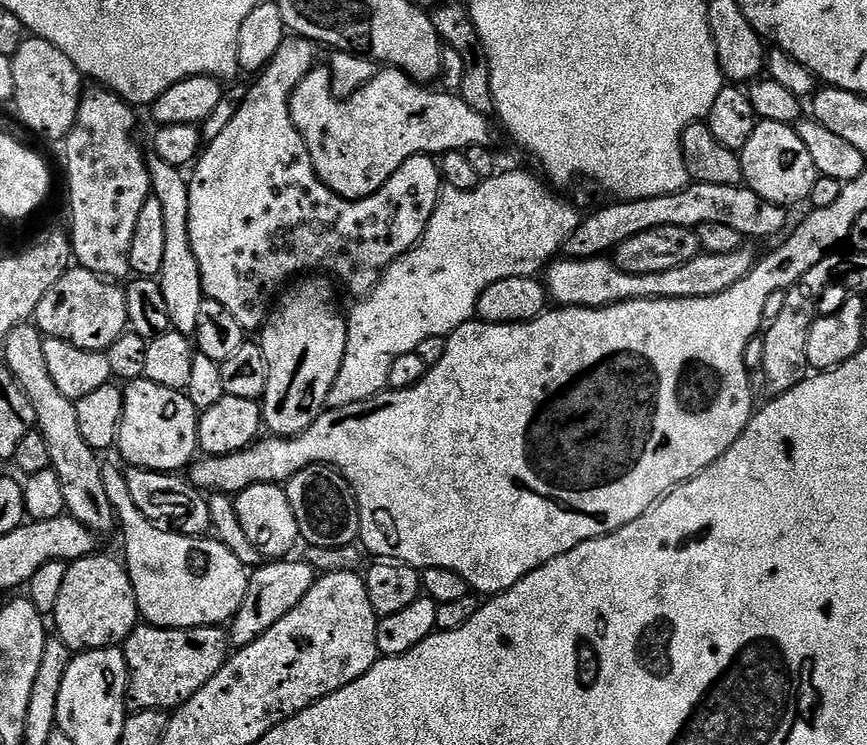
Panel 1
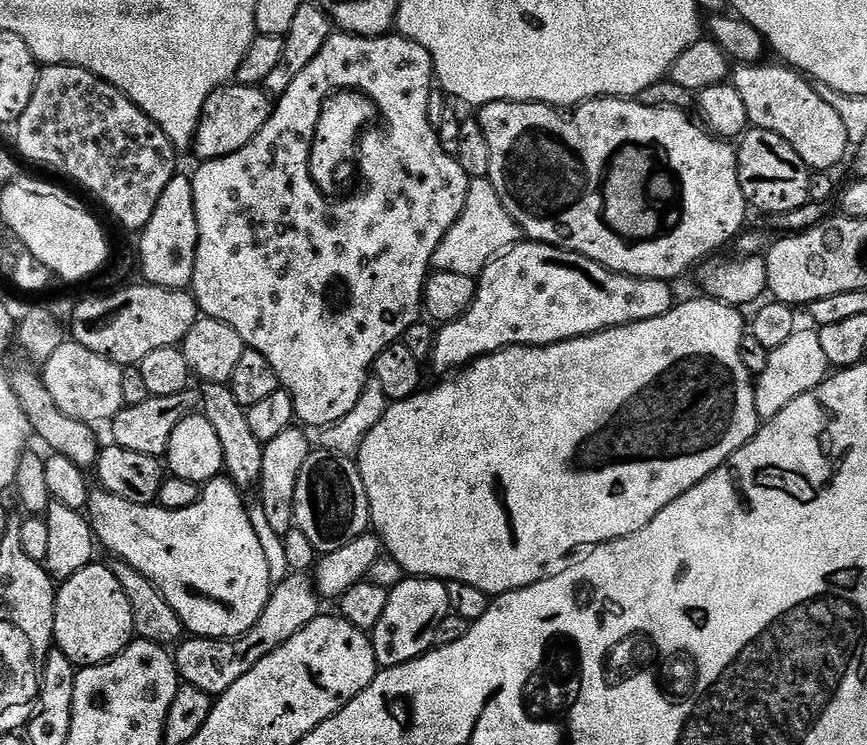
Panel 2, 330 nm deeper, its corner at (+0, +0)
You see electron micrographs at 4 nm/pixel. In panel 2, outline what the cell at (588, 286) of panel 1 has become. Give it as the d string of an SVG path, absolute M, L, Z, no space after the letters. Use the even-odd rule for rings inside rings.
M521 242L485 266L478 277L474 302L458 319L437 331L430 364L440 372L447 368L459 370L480 356L488 356L503 348L541 348L547 344L561 344L563 340L577 340L579 336L592 336L595 332L605 332L607 328L658 318L674 307L672 288L667 280L643 280L611 272L582 254L552 244Z

